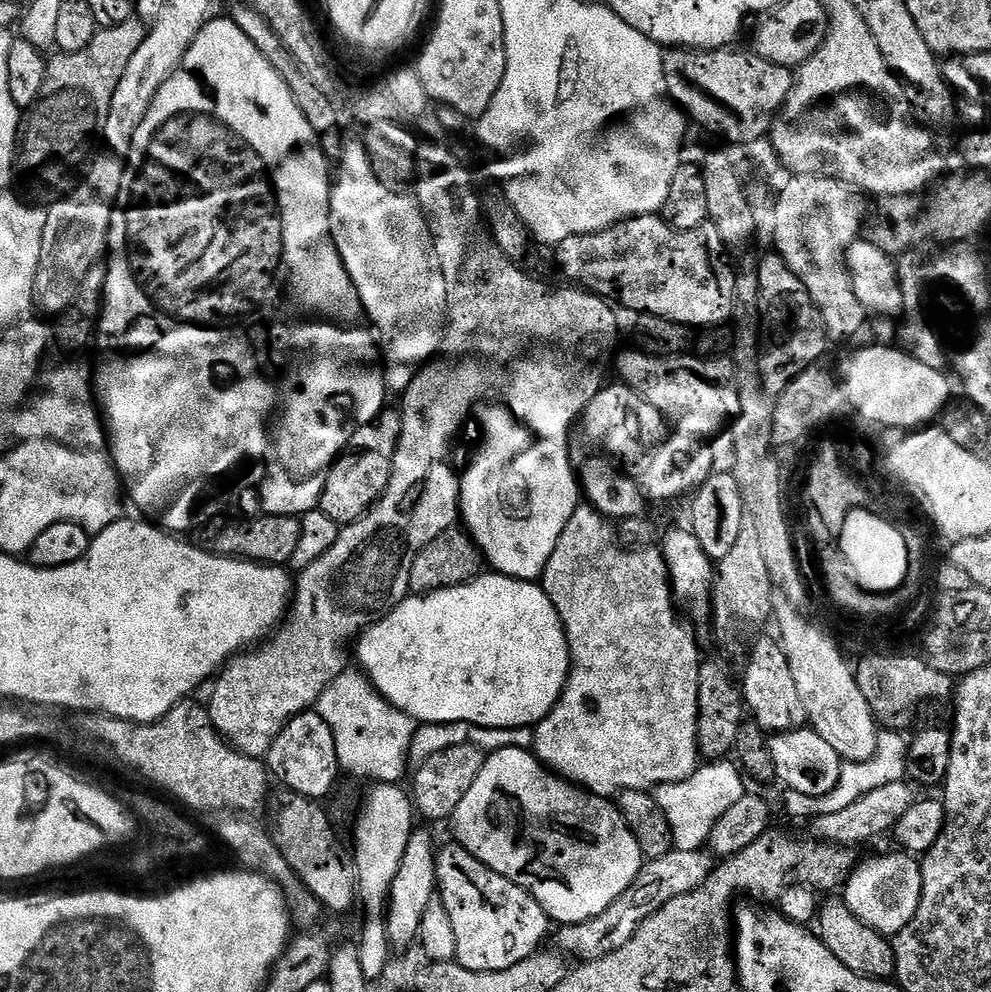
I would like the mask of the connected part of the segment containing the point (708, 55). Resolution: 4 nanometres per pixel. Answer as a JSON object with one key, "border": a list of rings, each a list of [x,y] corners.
{"border":[[[731,47],[727,48],[668,48],[664,52],[664,61],[662,62],[662,74],[666,78],[666,90],[672,103],[684,113],[685,117],[697,120],[702,127],[708,132],[713,132],[716,136],[721,136],[724,140],[729,140],[732,144],[741,144],[747,146],[759,139],[767,137],[772,131],[772,124],[776,121],[776,113],[779,112],[780,107],[786,102],[786,98],[792,89],[792,82],[794,79],[793,69],[783,68],[774,62],[766,62],[766,58],[756,55],[755,51],[748,50],[748,52],[732,52]]]}

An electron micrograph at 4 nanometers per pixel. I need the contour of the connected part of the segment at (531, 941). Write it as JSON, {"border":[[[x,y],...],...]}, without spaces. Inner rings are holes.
{"border":[[[449,842],[436,854],[436,886],[457,938],[455,961],[466,970],[501,972],[541,951],[550,917],[522,886],[490,870],[470,850]]]}

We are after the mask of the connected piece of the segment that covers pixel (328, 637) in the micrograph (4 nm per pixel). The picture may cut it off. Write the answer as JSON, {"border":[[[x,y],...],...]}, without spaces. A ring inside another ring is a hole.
{"border":[[[424,142],[416,150],[416,175],[414,177],[414,195],[419,202],[424,217],[428,223],[428,229],[434,242],[434,250],[438,254],[438,262],[442,266],[442,274],[446,278],[446,294],[448,295],[448,327],[444,329],[444,340],[440,344],[440,351],[433,356],[427,364],[417,371],[415,378],[410,382],[410,386],[402,393],[401,404],[398,404],[398,411],[402,414],[402,438],[398,438],[398,450],[395,456],[391,457],[392,477],[386,486],[386,490],[380,496],[380,501],[360,520],[355,520],[352,524],[341,527],[338,534],[338,542],[318,558],[318,562],[313,562],[306,566],[306,570],[299,573],[294,580],[294,591],[290,601],[290,607],[286,613],[286,619],[276,629],[274,635],[263,641],[259,646],[251,650],[245,650],[232,657],[224,665],[222,671],[215,677],[211,685],[212,697],[206,700],[208,717],[211,718],[213,726],[217,728],[221,736],[237,748],[242,754],[257,758],[267,757],[270,746],[274,746],[274,738],[282,734],[282,730],[298,714],[309,711],[320,700],[322,690],[334,682],[350,664],[350,645],[362,635],[372,624],[376,624],[383,616],[390,614],[393,610],[408,599],[410,593],[410,570],[414,566],[414,558],[438,534],[446,530],[457,527],[461,519],[460,514],[460,476],[452,469],[452,443],[456,440],[456,435],[464,428],[464,423],[468,420],[468,415],[481,402],[492,402],[499,398],[504,407],[509,408],[525,426],[532,431],[533,436],[541,436],[544,440],[563,441],[565,437],[573,431],[574,425],[583,416],[586,406],[598,394],[600,389],[605,387],[604,363],[613,355],[612,347],[616,344],[616,312],[617,309],[605,297],[579,286],[564,286],[568,288],[551,288],[548,284],[543,284],[536,276],[531,276],[528,272],[520,269],[521,265],[512,260],[499,249],[492,234],[486,227],[485,212],[482,207],[481,193],[476,193],[476,180],[472,177],[470,169],[464,165],[464,160],[460,156],[455,156],[444,142]]]}

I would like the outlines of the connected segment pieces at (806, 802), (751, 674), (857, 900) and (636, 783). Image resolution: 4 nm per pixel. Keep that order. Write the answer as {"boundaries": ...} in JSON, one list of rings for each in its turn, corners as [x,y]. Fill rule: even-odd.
{"boundaries":[[[[881,731],[876,738],[876,753],[868,760],[848,762],[840,769],[838,786],[830,790],[825,796],[807,796],[797,792],[788,792],[785,795],[784,804],[792,816],[808,816],[815,818],[822,814],[834,814],[837,810],[846,810],[846,806],[858,802],[862,794],[870,794],[872,790],[878,790],[880,786],[890,786],[890,782],[904,780],[906,776],[906,761],[908,758],[908,740],[900,737],[896,732]]],[[[757,639],[751,645],[752,657],[744,668],[744,676],[742,675],[744,702],[751,719],[759,724],[765,733],[794,732],[805,727],[808,715],[802,706],[802,698],[798,698],[798,686],[794,686],[794,674],[790,674],[784,649],[775,639],[764,639]]],[[[900,850],[895,851],[889,856],[878,856],[874,860],[868,860],[865,864],[863,861],[849,876],[847,884],[842,889],[842,899],[847,902],[855,916],[885,938],[894,938],[904,929],[910,918],[914,918],[918,902],[922,898],[921,861],[915,855],[905,854]]],[[[581,506],[574,510],[570,522],[566,522],[566,530],[558,538],[558,546],[554,546],[554,554],[550,554],[550,562],[546,562],[546,570],[542,577],[544,593],[550,598],[554,610],[558,610],[564,633],[568,639],[568,681],[560,700],[546,714],[546,718],[535,725],[531,751],[545,768],[558,776],[563,776],[571,784],[575,784],[586,792],[605,798],[619,797],[626,790],[655,790],[661,784],[682,782],[696,773],[701,767],[702,757],[698,746],[698,674],[702,657],[696,645],[696,636],[692,633],[691,623],[683,624],[676,613],[677,601],[672,595],[672,586],[668,578],[668,564],[664,561],[664,553],[659,547],[625,548],[616,538],[613,525],[595,508]]]]}

